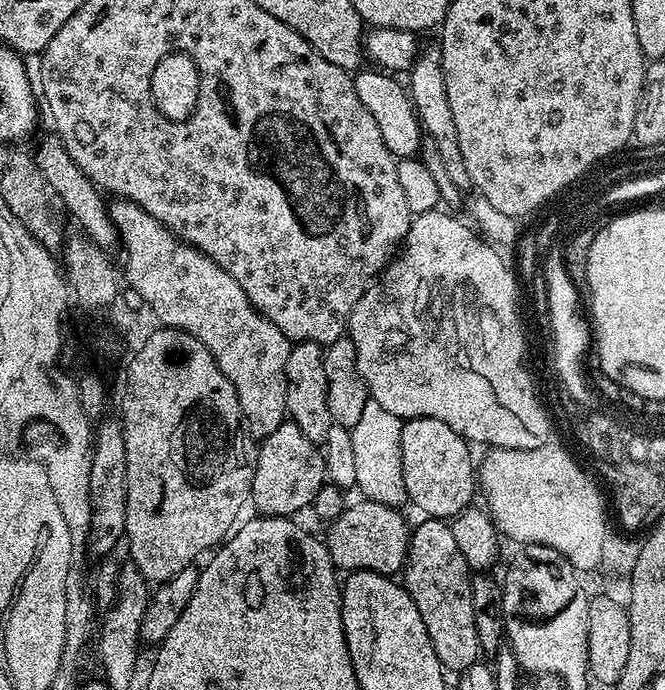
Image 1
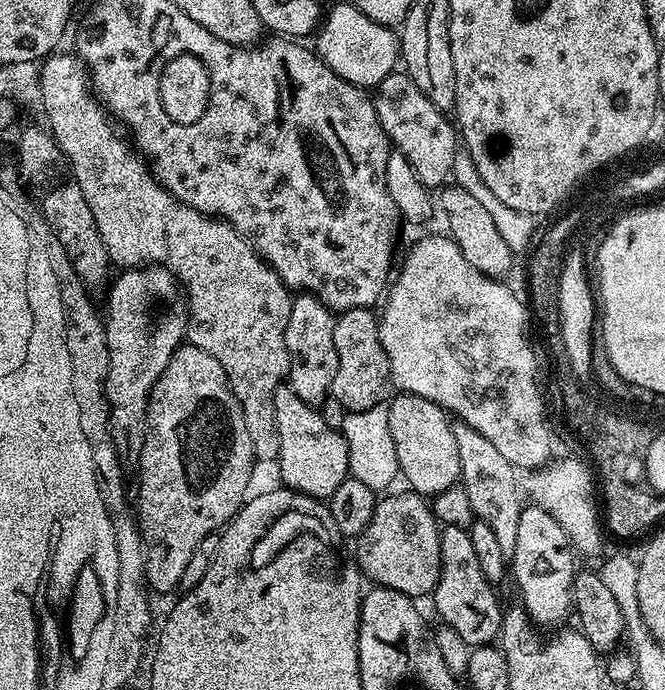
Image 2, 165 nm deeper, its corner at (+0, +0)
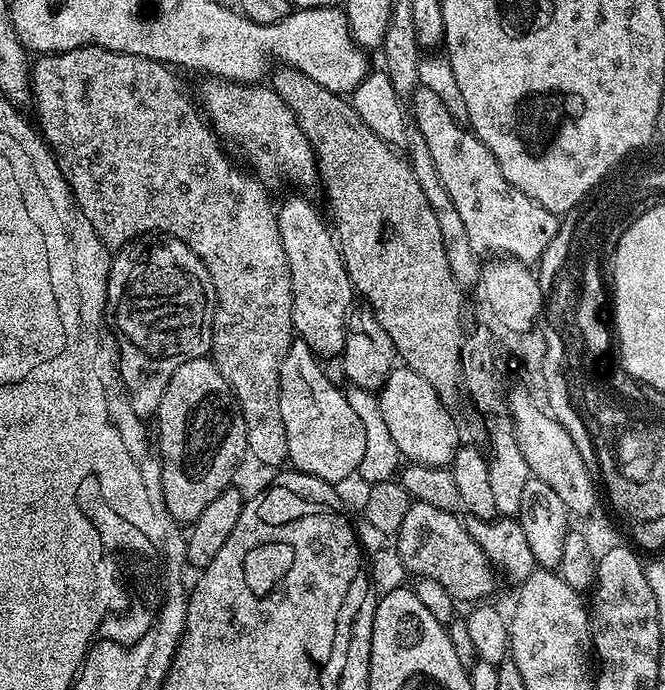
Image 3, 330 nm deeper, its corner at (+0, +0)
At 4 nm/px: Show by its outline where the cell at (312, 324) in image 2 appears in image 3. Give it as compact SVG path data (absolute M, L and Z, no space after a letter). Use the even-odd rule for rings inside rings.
M292 196L284 205L279 205L276 221L290 266L295 335L304 340L317 357L339 356L344 351L348 312L354 306L354 289L333 229L326 220L324 225L319 210L304 196Z

